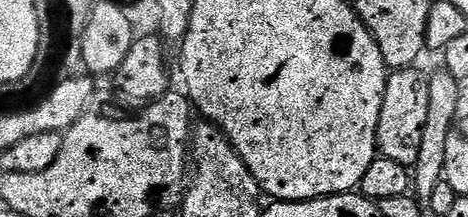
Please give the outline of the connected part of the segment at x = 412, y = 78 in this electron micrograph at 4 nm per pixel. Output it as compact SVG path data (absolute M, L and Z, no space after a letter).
M418 66L400 67L387 77L385 97L381 101L381 117L377 121L378 154L389 161L397 161L407 168L414 168L421 153L421 139L425 119L429 117L429 75Z

